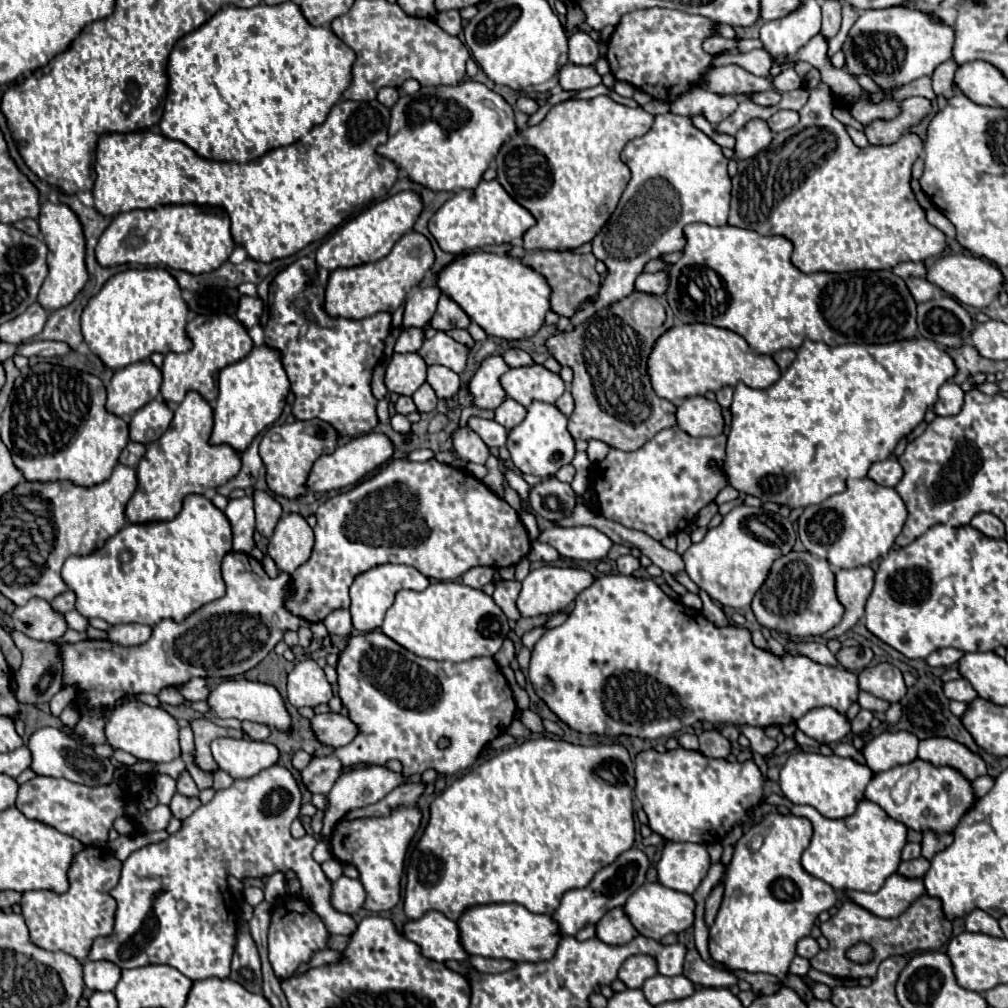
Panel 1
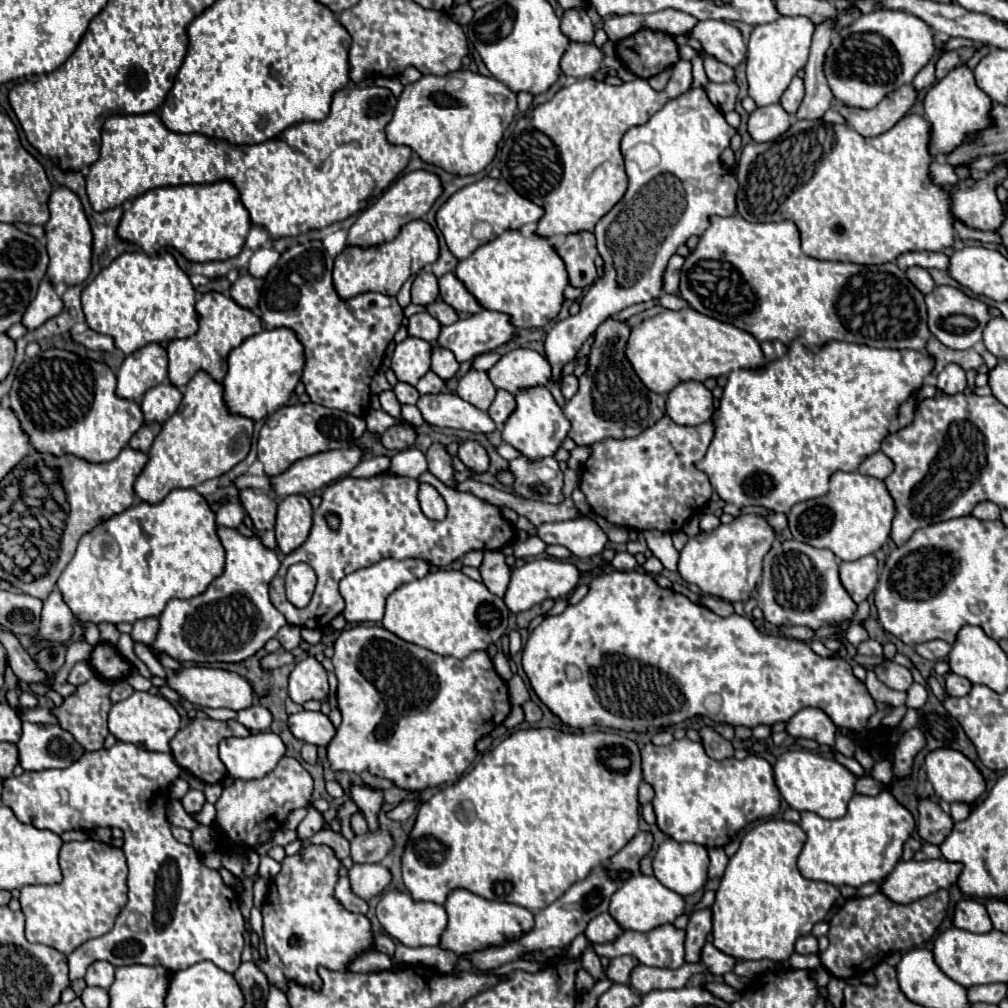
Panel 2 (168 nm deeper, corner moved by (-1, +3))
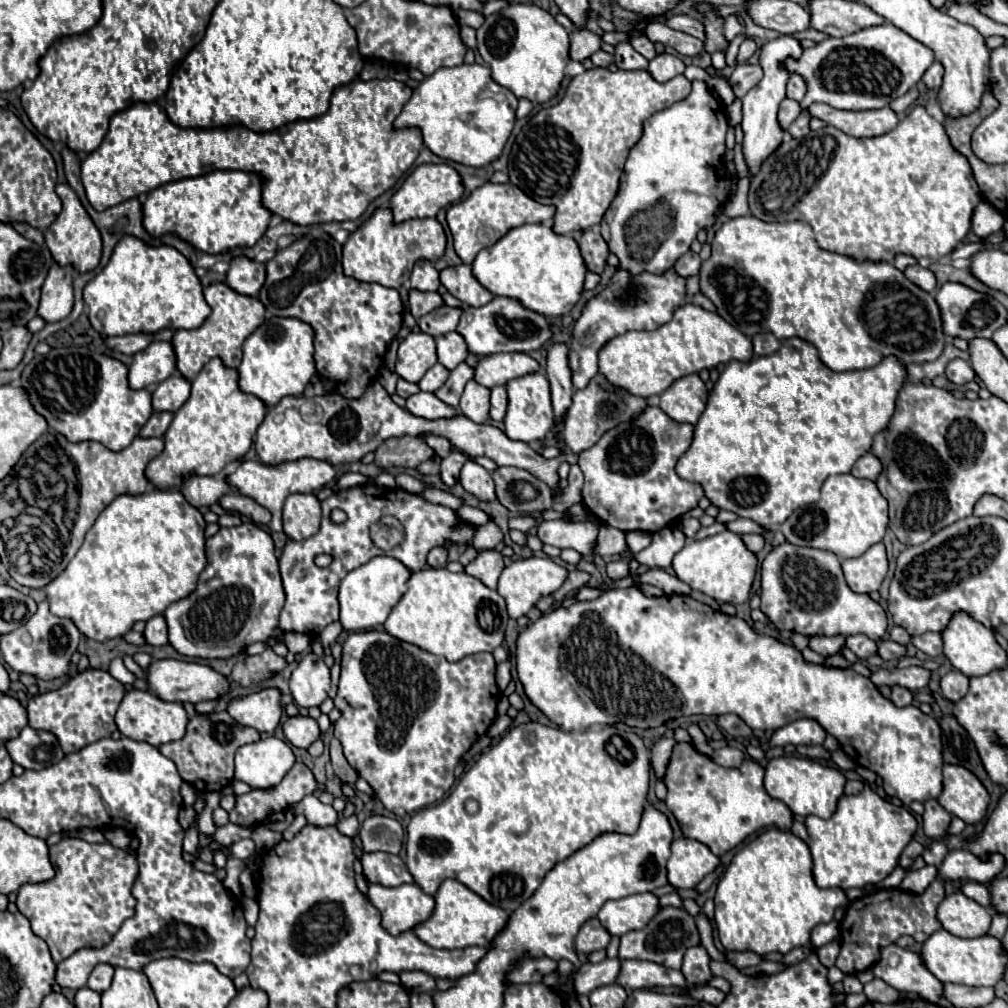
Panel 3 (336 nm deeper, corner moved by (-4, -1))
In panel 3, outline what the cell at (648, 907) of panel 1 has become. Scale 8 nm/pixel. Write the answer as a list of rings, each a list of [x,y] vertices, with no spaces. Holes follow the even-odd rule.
[[[639,893],[617,901],[607,901],[597,917],[611,935],[623,935],[643,929],[647,921],[659,913],[659,909],[661,905],[655,893]]]

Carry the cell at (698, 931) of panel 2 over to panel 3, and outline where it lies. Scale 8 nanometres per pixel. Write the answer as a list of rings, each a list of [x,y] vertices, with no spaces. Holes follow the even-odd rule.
[[[703,945],[689,947],[685,951],[683,967],[681,967],[687,983],[689,985],[705,985],[713,977],[709,963],[711,963],[711,957],[709,957],[709,953],[705,951]]]

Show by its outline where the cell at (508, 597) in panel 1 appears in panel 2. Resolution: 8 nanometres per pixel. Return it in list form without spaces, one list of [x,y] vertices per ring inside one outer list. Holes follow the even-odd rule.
[[[484,551],[484,561],[478,567],[478,571],[488,591],[498,597],[504,597],[504,589],[508,589],[508,577],[510,577],[510,567],[504,561],[504,553]]]

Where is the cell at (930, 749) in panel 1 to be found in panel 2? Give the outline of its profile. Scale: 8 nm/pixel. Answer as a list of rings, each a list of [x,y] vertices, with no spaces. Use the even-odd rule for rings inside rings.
[[[936,749],[926,755],[926,775],[944,803],[976,803],[986,783],[976,765],[954,749]]]

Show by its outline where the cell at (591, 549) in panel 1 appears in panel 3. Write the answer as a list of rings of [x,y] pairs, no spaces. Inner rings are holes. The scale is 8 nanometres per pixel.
[[[541,521],[537,535],[543,543],[559,549],[575,549],[577,553],[595,555],[599,525],[595,521]]]

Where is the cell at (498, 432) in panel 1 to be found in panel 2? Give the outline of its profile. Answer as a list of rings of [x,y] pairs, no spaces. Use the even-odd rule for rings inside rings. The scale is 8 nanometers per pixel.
[[[442,391],[436,395],[422,395],[416,407],[420,409],[424,421],[434,427],[466,429],[474,433],[490,433],[496,429],[488,413],[476,409],[456,393]]]

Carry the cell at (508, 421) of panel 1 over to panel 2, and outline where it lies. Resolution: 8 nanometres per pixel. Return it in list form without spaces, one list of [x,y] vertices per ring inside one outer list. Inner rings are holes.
[[[498,389],[496,393],[496,399],[492,401],[490,409],[488,409],[488,415],[490,419],[496,423],[496,427],[502,427],[504,421],[510,417],[512,409],[516,407],[516,401],[514,401],[514,395],[504,391],[504,389]]]

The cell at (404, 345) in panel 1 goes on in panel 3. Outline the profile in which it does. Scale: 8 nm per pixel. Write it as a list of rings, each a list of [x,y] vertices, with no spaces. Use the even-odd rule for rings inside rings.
[[[447,305],[423,315],[417,323],[419,323],[419,329],[431,337],[441,337],[445,333],[451,333],[455,331],[457,323],[459,323],[459,317],[461,317],[461,311],[459,309],[451,309]]]

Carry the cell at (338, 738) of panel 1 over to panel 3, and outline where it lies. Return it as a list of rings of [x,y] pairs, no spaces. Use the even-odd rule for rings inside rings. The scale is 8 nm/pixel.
[[[289,717],[283,725],[283,733],[287,737],[289,743],[293,743],[295,747],[303,747],[307,749],[313,741],[321,739],[321,729],[317,725],[317,721],[313,717]]]

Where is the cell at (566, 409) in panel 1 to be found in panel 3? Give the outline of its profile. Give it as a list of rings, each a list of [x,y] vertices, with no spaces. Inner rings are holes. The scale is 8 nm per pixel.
[[[615,271],[609,287],[593,297],[579,321],[575,323],[569,365],[573,371],[575,389],[585,389],[587,383],[597,375],[597,353],[613,337],[629,329],[655,329],[673,317],[673,311],[685,301],[685,279],[667,271],[663,275],[629,275],[627,271]]]

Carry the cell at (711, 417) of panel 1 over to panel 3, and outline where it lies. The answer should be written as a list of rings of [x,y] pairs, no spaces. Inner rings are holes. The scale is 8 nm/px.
[[[687,375],[677,379],[661,397],[659,407],[677,423],[699,421],[703,409],[707,407],[707,387],[699,375]]]

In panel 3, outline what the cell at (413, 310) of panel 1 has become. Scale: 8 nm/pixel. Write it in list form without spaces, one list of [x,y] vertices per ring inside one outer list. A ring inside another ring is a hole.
[[[417,261],[411,273],[411,289],[417,291],[437,291],[439,289],[439,273],[431,265],[431,261]]]

